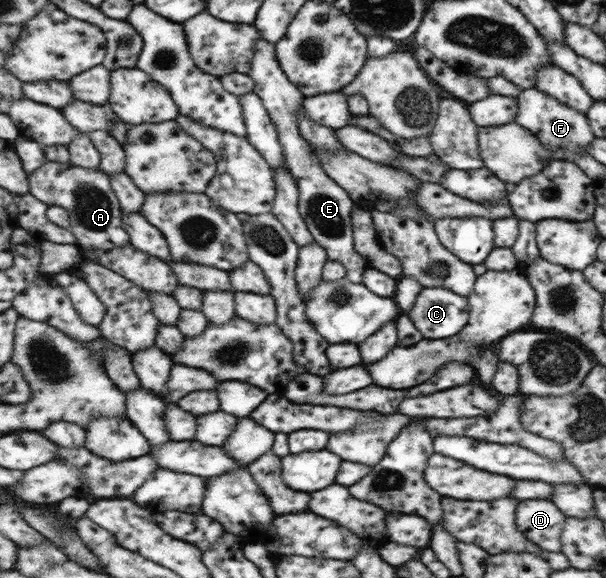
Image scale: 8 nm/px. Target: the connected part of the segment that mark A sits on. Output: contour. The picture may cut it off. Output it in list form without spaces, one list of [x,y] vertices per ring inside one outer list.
[[[46,160],[27,177],[32,196],[49,207],[61,206],[68,211],[69,229],[77,238],[82,254],[91,248],[107,251],[130,242],[119,197],[111,189],[111,179],[104,171]]]

